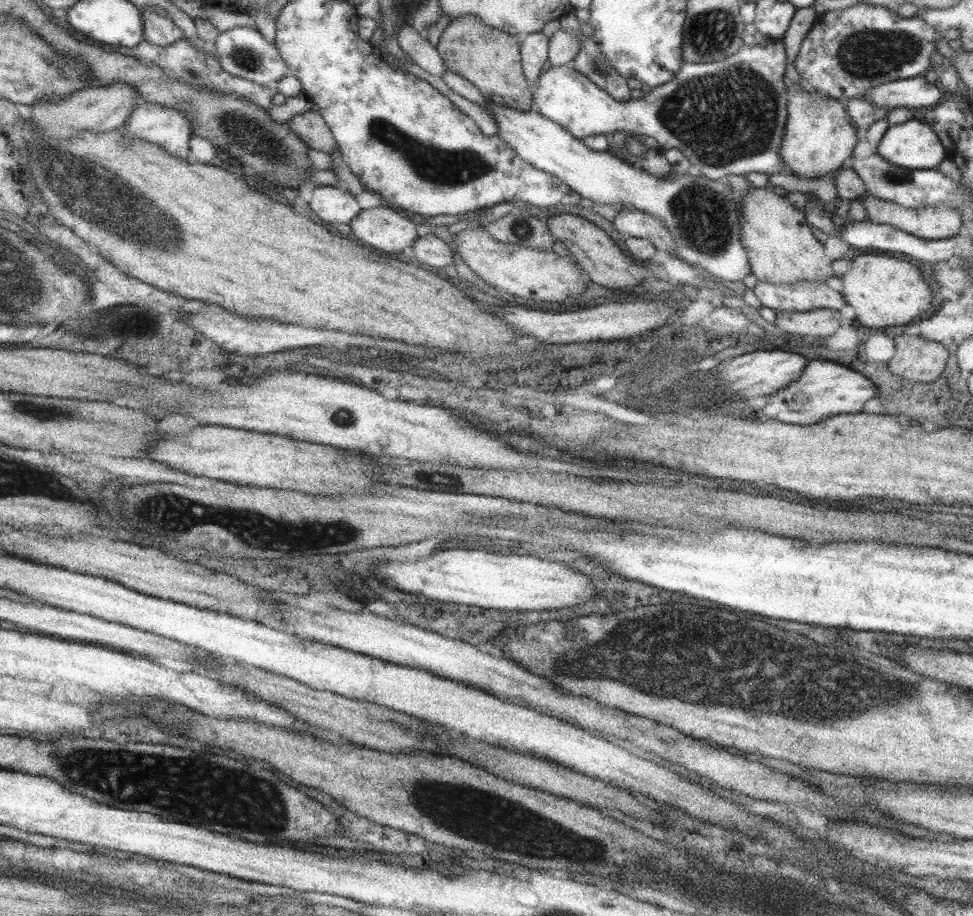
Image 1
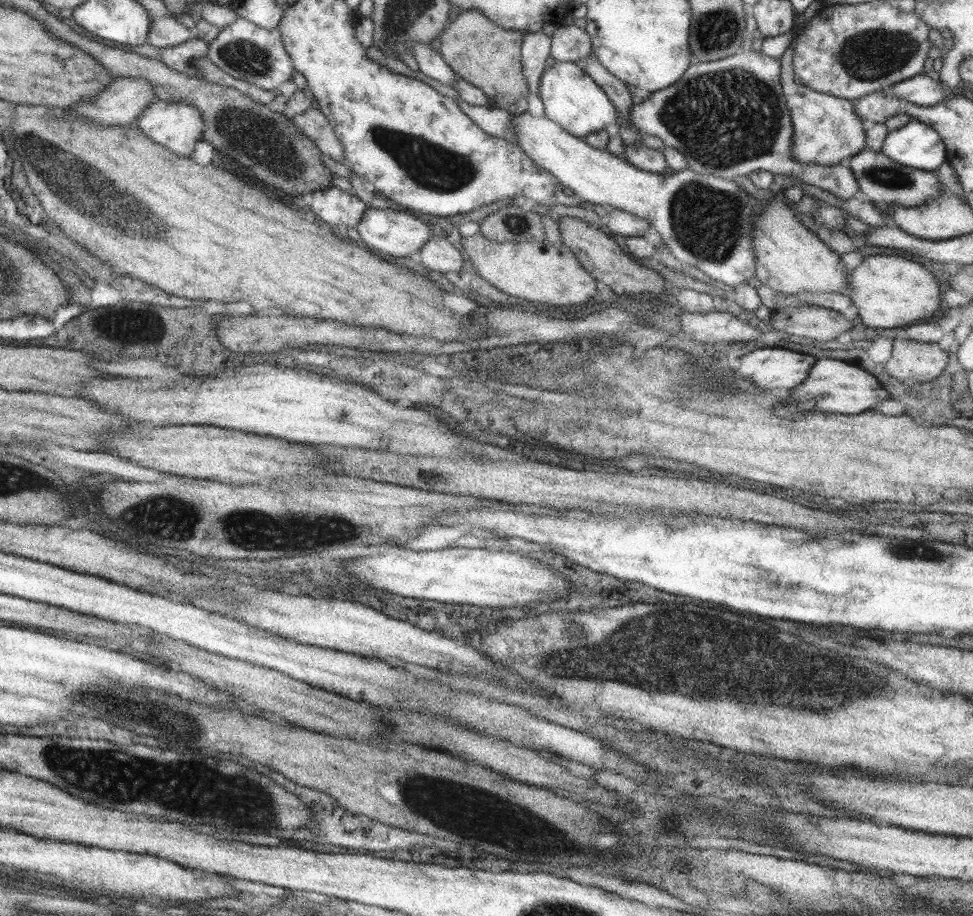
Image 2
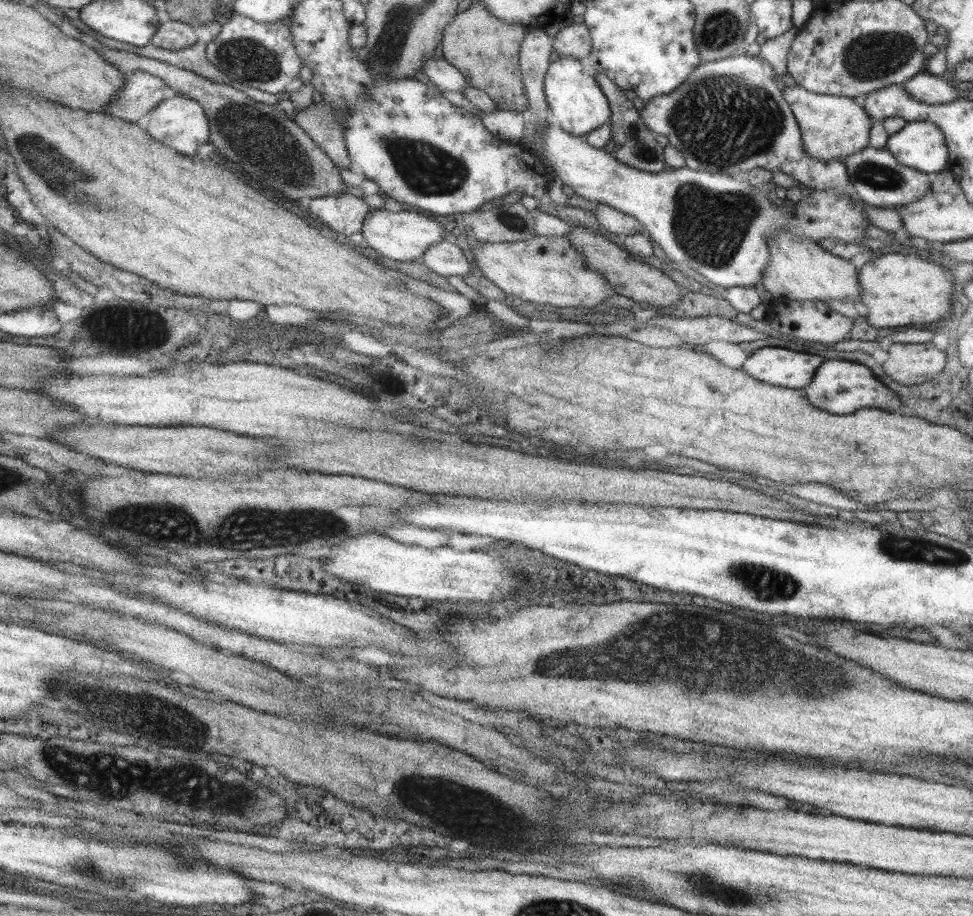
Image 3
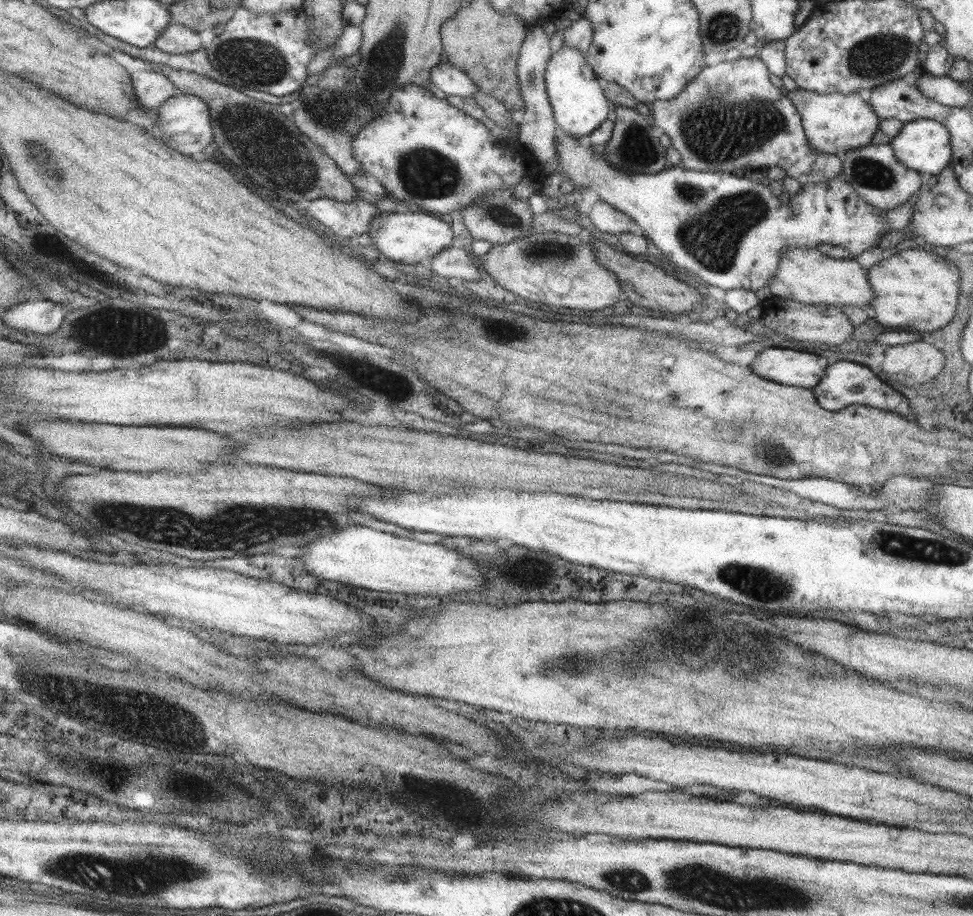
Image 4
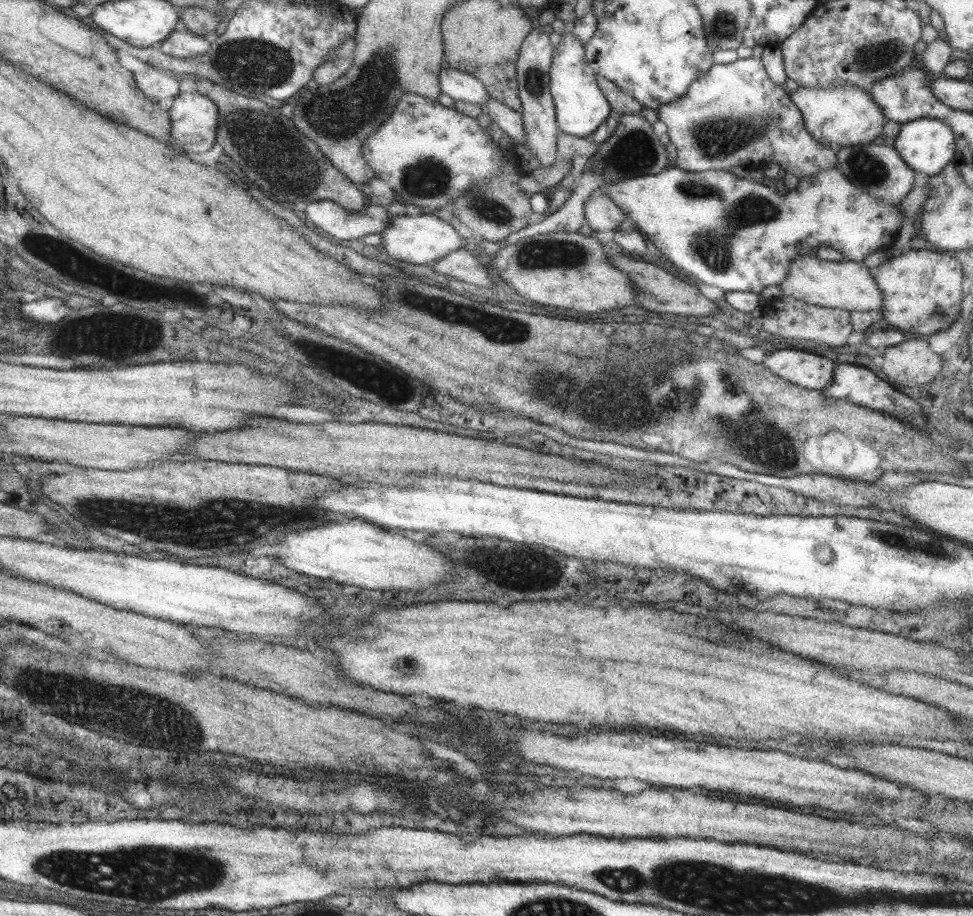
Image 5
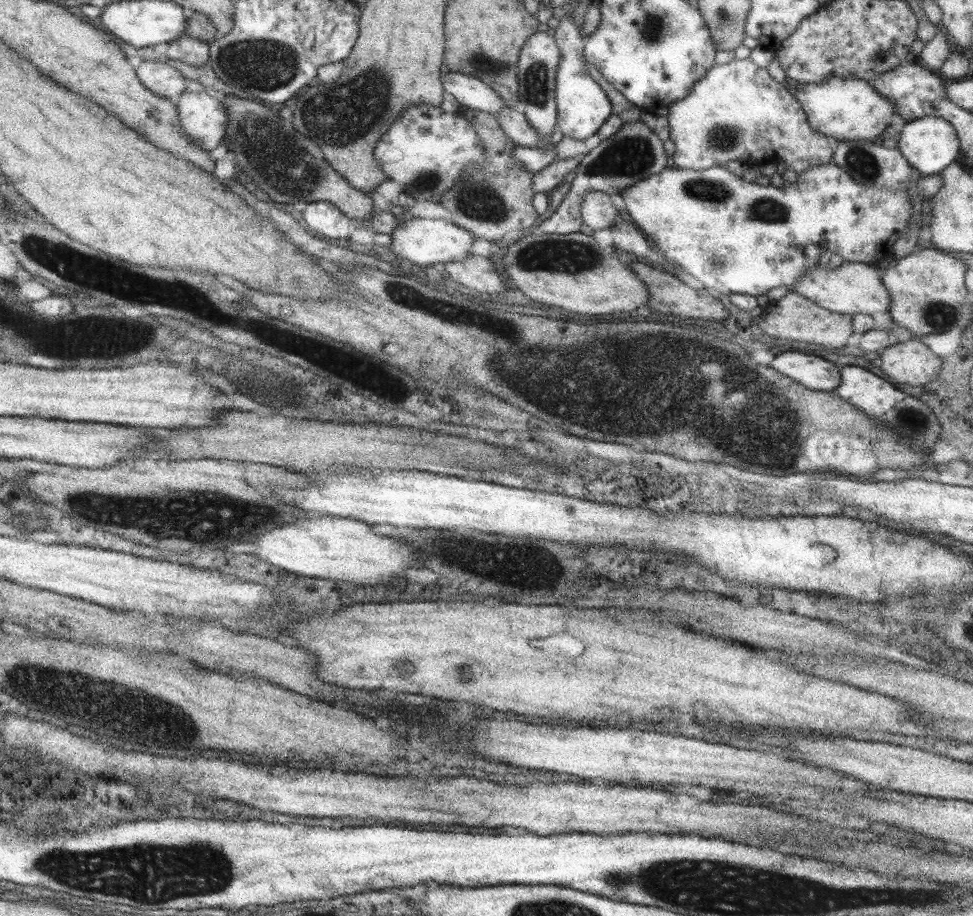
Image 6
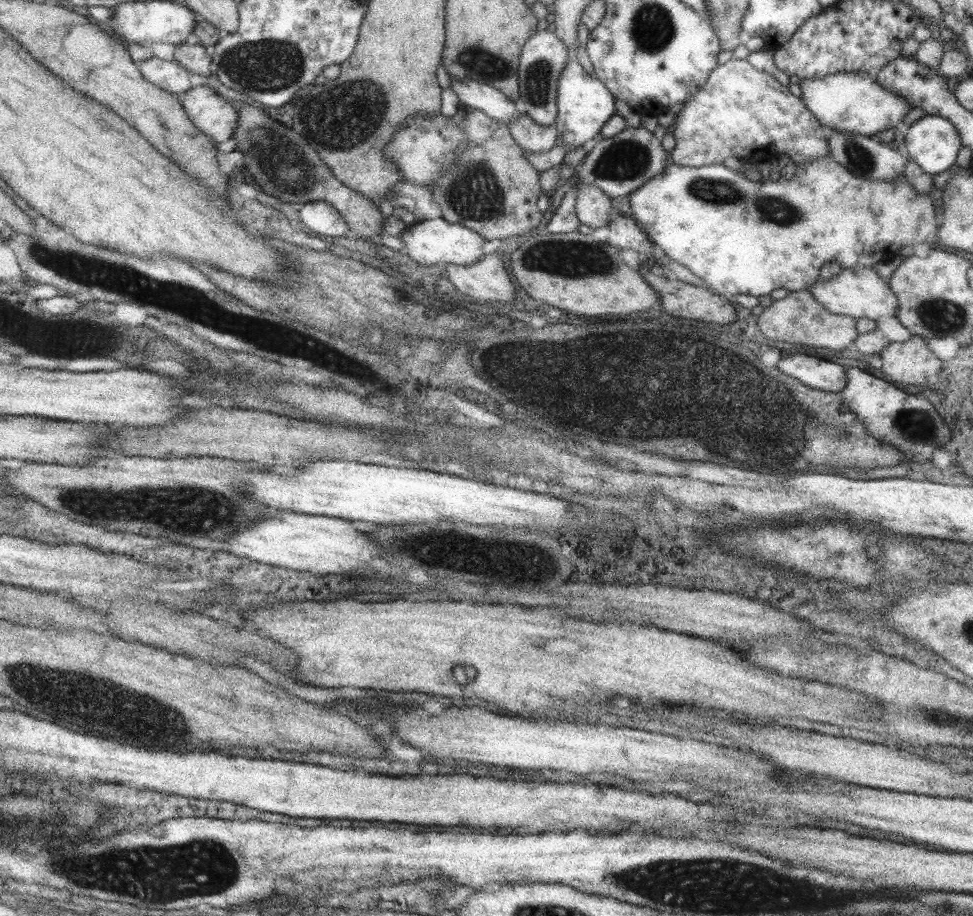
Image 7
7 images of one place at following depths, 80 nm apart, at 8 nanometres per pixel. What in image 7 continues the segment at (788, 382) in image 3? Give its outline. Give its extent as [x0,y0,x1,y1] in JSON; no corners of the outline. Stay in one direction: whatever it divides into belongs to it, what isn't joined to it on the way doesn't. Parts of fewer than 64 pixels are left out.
[775,354,846,393]

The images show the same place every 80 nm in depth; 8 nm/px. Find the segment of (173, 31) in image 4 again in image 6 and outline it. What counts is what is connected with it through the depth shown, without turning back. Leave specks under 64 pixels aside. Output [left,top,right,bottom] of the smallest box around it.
[165,33,209,67]

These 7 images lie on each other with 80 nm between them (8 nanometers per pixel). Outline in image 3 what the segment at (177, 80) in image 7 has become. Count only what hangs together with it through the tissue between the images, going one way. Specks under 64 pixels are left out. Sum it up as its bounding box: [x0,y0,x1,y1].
[102,70,175,123]

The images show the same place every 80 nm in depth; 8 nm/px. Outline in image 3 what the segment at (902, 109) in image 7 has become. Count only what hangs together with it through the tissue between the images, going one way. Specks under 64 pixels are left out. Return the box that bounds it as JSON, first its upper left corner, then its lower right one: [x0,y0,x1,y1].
[781,83,872,160]

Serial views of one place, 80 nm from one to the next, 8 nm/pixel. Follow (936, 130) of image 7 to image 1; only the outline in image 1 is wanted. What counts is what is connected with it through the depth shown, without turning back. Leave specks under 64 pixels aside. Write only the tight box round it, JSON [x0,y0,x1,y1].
[876,118,946,170]

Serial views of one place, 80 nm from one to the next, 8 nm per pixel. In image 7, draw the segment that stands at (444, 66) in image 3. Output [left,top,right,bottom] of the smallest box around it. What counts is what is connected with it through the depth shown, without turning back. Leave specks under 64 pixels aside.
[449,77,517,123]

